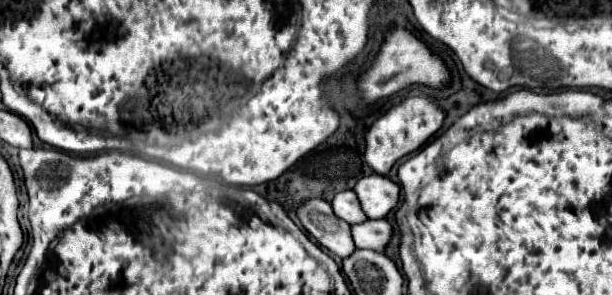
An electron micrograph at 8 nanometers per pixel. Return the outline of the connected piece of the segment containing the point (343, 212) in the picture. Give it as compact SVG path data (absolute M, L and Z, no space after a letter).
M340 191L334 195L332 199L332 209L336 213L336 217L344 219L346 223L360 223L366 219L364 211L360 209L360 203L356 199L354 191Z

